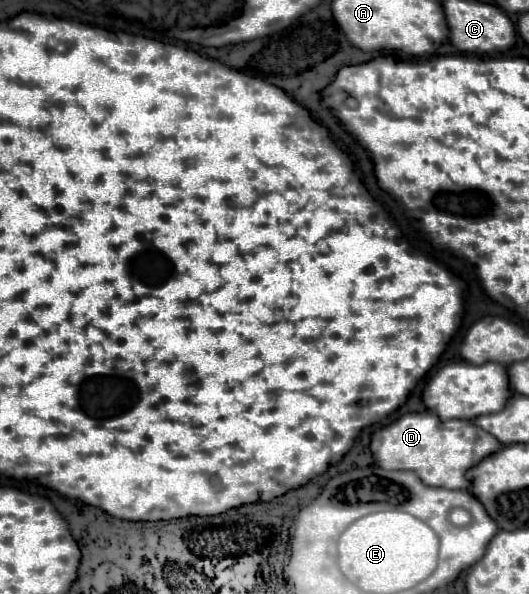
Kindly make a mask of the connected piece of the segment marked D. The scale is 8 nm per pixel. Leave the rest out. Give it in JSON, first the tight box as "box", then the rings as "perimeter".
{"box":[371,411,503,489],"perimeter":[[[429,411],[407,413],[371,437],[375,465],[381,469],[413,471],[425,485],[445,489],[469,489],[465,473],[477,465],[481,457],[489,457],[489,453],[497,453],[501,447],[503,445],[491,433],[485,433],[479,425],[473,425],[473,421],[441,421]]]}

